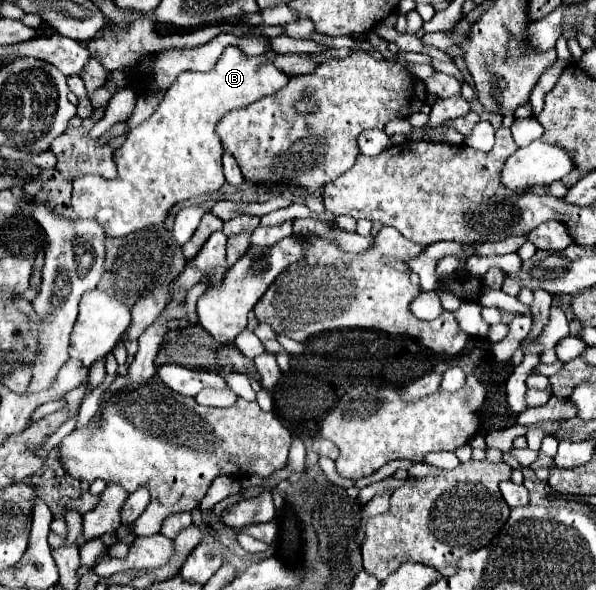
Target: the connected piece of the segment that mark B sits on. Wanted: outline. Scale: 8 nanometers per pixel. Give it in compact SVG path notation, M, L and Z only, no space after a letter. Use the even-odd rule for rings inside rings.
M228 47L212 71L208 73L180 73L180 77L166 91L162 103L154 111L154 115L130 129L124 145L116 149L114 161L120 167L116 179L104 179L100 175L80 175L76 177L72 191L72 209L78 217L88 217L98 221L108 237L124 237L132 231L140 231L148 225L158 225L166 219L172 205L200 197L206 193L214 193L224 185L222 173L222 145L216 135L218 121L230 111L238 107L246 107L274 91L282 89L288 83L288 77L272 65L270 53L260 57L246 57L236 47Z

